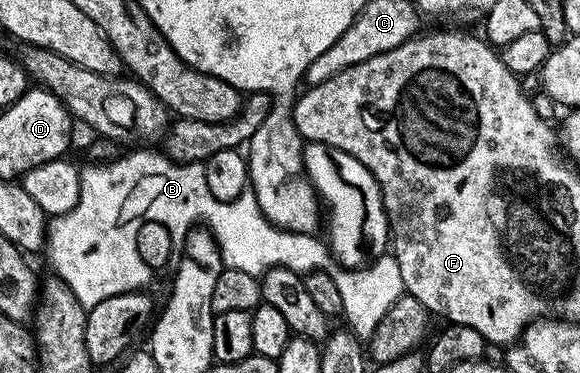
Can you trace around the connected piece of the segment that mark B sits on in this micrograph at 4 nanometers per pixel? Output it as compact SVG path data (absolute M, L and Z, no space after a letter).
M135 149L135 150L139 150L139 151L133 152L132 155L124 155L123 153L123 154L120 154L116 158L112 158L110 161L104 162L102 165L93 165L97 167L86 168L84 166L82 168L81 178L79 180L79 200L77 201L77 205L73 205L73 209L69 209L69 213L65 213L64 215L54 216L54 218L52 218L49 223L49 242L46 244L46 247L45 247L45 256L47 255L48 261L51 262L52 269L55 270L52 272L54 272L54 274L57 276L57 278L59 278L59 280L61 280L62 283L64 283L65 285L69 285L69 289L73 293L73 297L81 304L83 308L90 309L92 307L96 307L98 303L100 303L101 301L105 301L109 297L113 297L114 295L120 295L121 293L129 293L132 289L138 288L140 285L143 285L143 282L145 282L146 279L150 277L150 275L153 275L152 268L147 267L145 265L145 261L141 261L141 253L137 253L137 229L139 228L139 224L144 223L145 221L157 221L161 225L165 225L169 229L169 233L171 234L172 244L181 245L184 243L184 241L187 240L187 232L192 230L192 228L194 228L196 224L198 224L195 222L197 222L198 219L200 219L201 222L207 223L208 228L206 227L206 230L209 232L209 235L210 235L209 230L211 230L212 237L215 238L217 242L219 242L219 255L221 258L224 259L222 262L226 264L226 266L232 267L233 269L245 269L245 273L249 273L250 275L254 275L256 277L262 277L263 274L265 274L265 272L267 272L268 269L271 267L284 267L285 269L289 269L290 271L298 271L300 273L310 273L313 271L327 271L328 270L329 265L327 265L327 259L329 263L329 251L328 251L328 248L325 246L324 240L322 238L320 238L321 240L319 240L319 237L316 237L314 234L302 235L301 232L285 231L280 227L276 227L274 224L272 224L271 222L269 222L269 220L266 219L265 213L261 211L261 207L259 206L258 202L256 201L254 197L234 199L233 201L229 201L228 203L222 203L221 201L217 201L217 197L213 197L213 193L209 193L209 189L205 185L205 169L203 168L202 162L175 163L173 160L167 158L164 154L158 153L158 155L154 155L154 153L151 152L151 149Z

